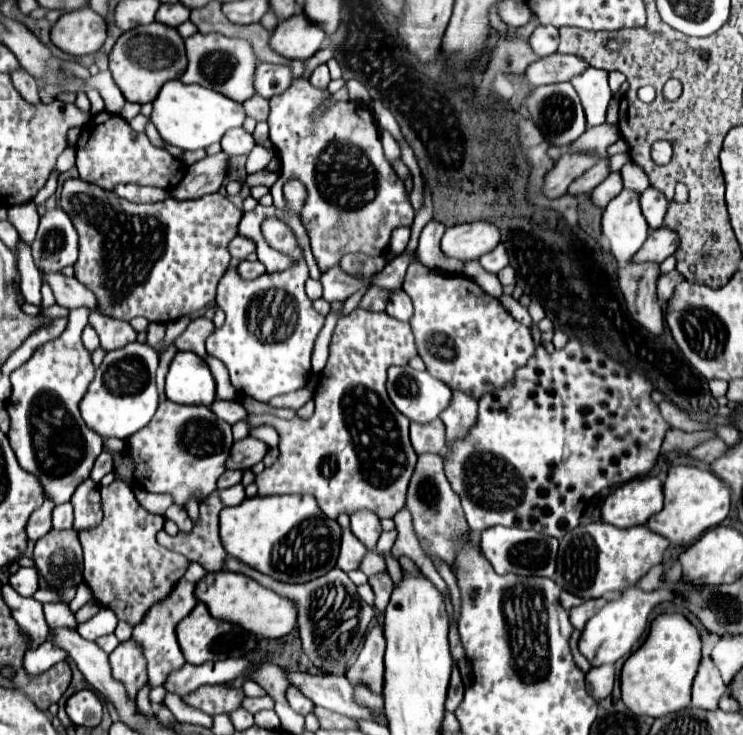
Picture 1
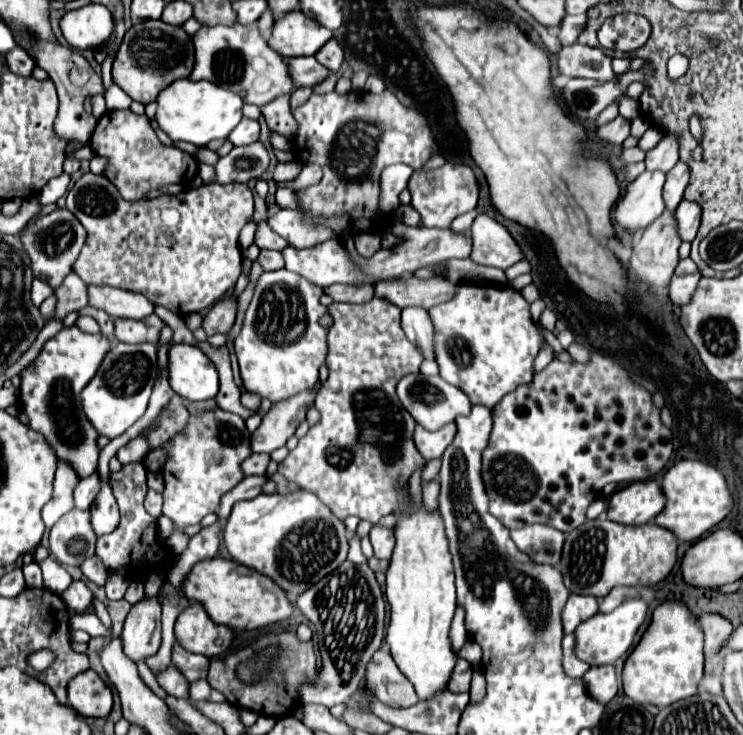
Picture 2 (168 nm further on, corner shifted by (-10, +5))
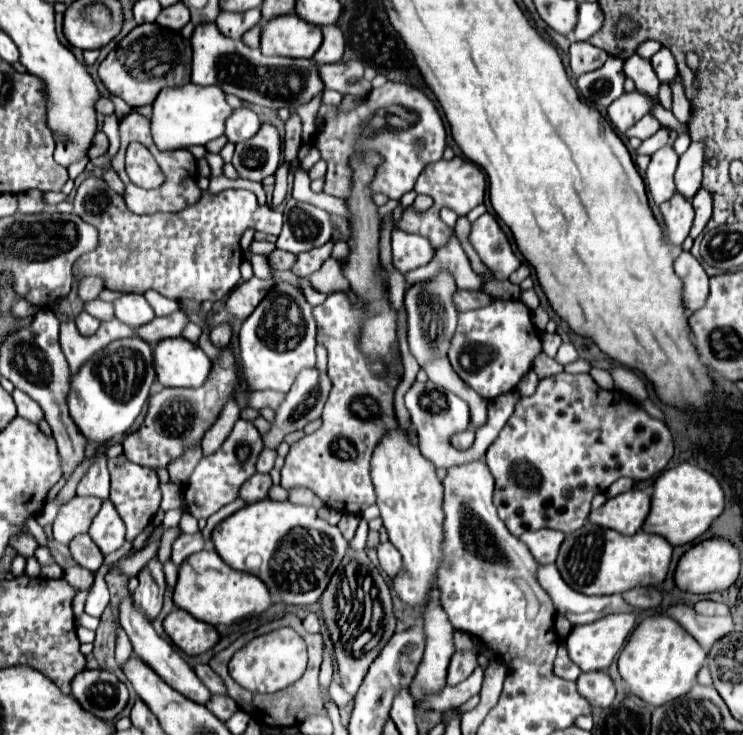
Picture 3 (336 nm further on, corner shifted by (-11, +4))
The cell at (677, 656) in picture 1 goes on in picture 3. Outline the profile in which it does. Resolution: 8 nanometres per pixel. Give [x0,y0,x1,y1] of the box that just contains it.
[618,614,706,706]

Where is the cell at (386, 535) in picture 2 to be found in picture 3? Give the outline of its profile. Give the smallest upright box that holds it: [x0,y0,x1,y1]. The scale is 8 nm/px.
[378,542,402,578]

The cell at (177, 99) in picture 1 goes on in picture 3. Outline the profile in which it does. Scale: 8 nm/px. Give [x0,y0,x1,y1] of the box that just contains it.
[152,84,232,150]

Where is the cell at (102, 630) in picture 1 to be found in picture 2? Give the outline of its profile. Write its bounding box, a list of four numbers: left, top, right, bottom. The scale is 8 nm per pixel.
[61,581,91,611]

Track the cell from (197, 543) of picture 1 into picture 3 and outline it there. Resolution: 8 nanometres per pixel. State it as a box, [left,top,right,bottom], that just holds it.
[238,474,272,504]

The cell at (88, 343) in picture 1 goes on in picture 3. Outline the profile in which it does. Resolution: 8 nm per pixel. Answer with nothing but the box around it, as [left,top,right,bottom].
[76,312,100,336]

